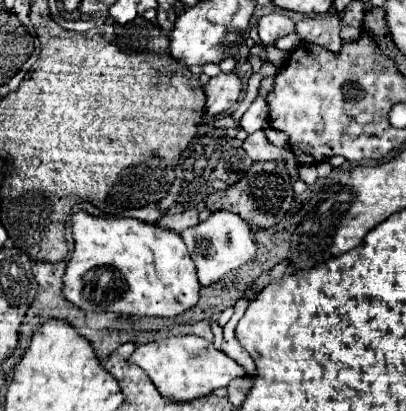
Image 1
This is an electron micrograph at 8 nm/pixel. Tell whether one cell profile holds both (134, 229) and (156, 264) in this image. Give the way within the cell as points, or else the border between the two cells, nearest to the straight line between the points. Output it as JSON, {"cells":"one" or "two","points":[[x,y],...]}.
{"cells":"one","points":[[145,235],[158,253]]}

